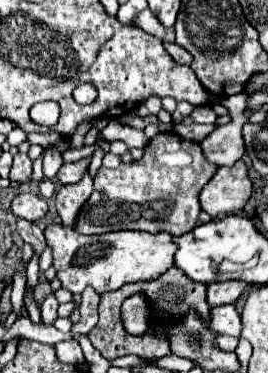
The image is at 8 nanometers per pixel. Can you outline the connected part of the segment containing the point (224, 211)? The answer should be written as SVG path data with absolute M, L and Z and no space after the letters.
M237 161L233 167L219 167L215 177L203 187L199 201L201 209L213 219L219 215L229 215L245 207L251 197L251 181L243 161Z

